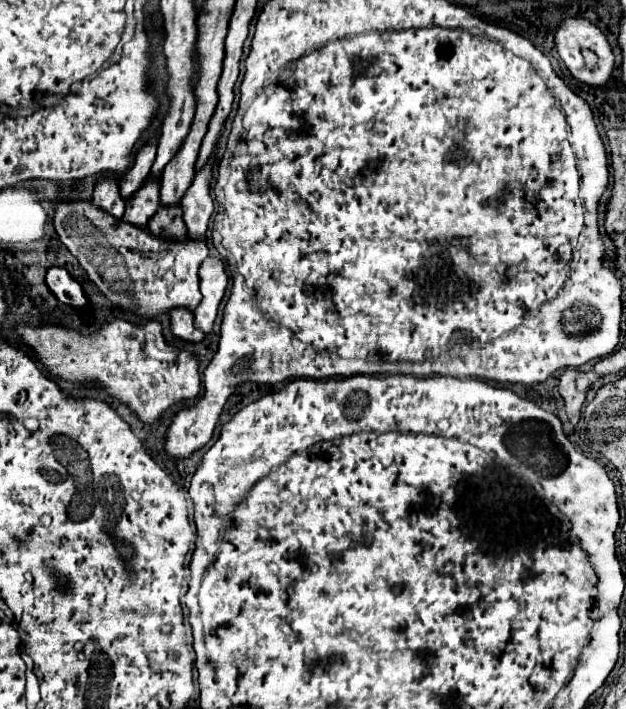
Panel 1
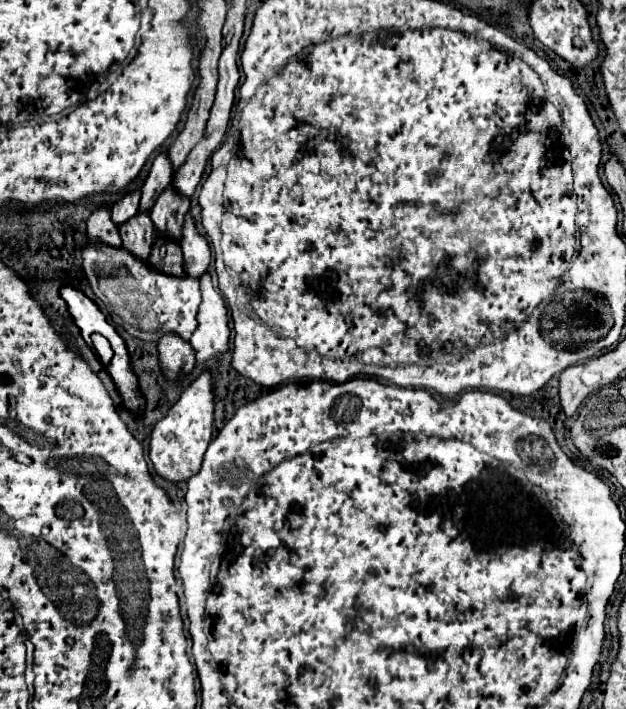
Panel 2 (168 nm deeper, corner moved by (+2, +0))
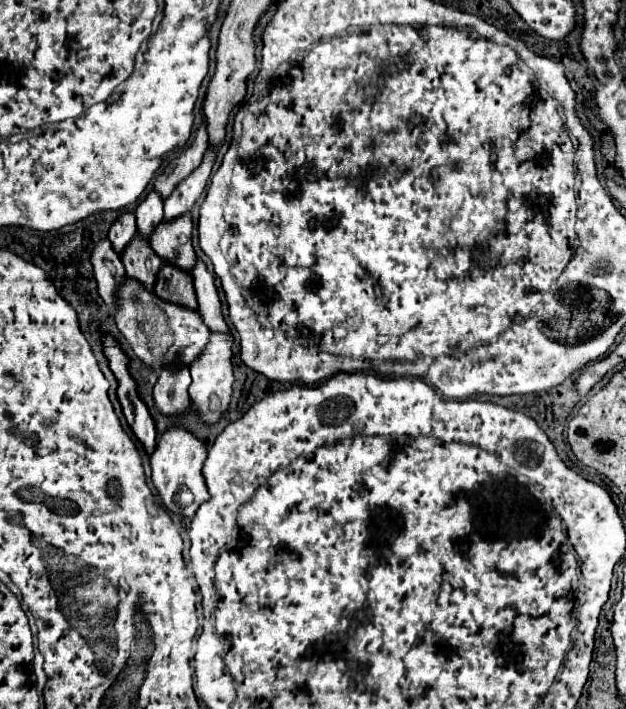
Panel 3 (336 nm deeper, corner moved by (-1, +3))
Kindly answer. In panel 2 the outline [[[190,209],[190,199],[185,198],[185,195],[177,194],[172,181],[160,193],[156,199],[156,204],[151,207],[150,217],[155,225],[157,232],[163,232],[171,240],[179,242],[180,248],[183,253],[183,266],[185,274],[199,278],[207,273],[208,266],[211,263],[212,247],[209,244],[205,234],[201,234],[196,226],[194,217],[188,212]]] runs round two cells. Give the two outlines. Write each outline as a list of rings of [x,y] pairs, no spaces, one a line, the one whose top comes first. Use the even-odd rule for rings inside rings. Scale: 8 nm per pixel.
[[[172,181],[160,193],[151,207],[150,217],[157,232],[163,232],[171,240],[181,241],[184,216],[190,209],[190,199],[177,194]]]
[[[187,212],[184,216],[180,248],[183,253],[185,274],[199,278],[207,273],[211,263],[212,247],[205,234],[201,234],[194,217]]]

